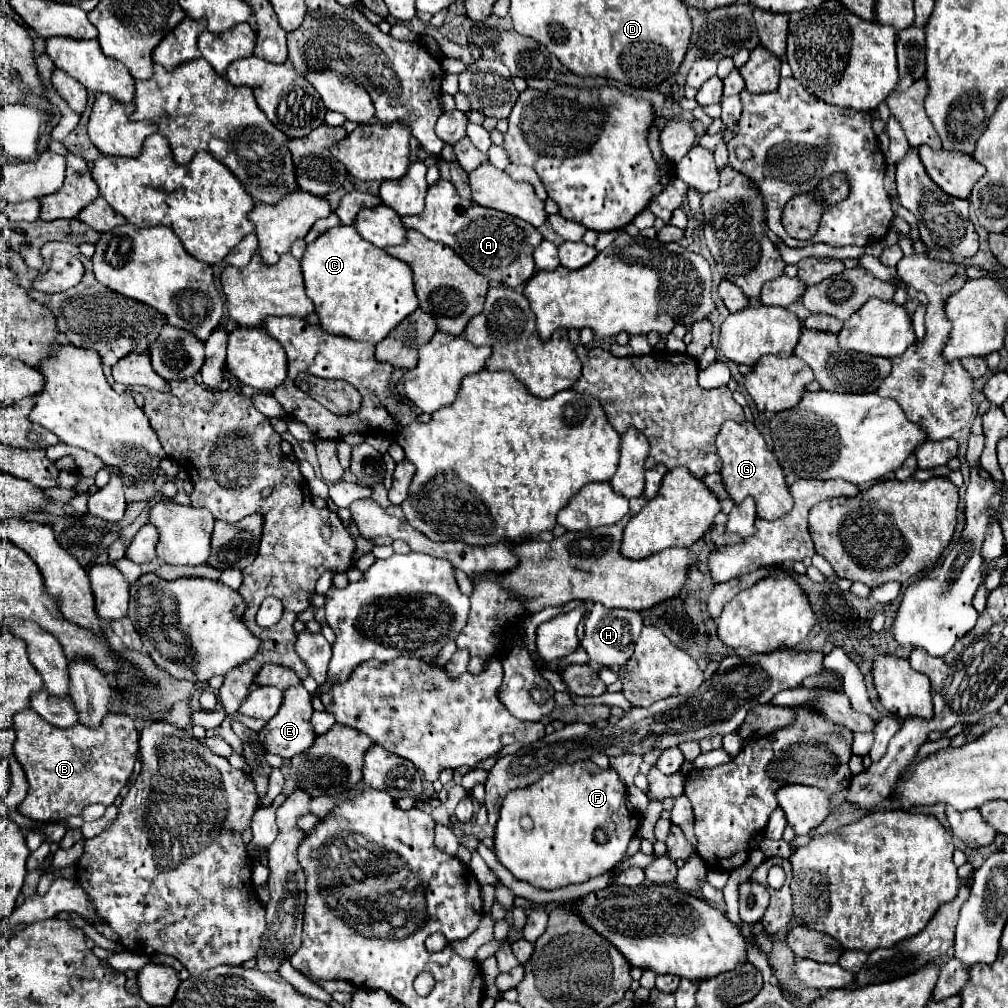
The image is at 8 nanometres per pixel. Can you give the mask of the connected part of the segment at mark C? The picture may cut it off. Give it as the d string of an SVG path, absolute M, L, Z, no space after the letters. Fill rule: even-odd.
M346 193L336 209L336 215L344 225L332 227L320 235L306 247L304 257L300 259L306 295L314 303L320 327L332 335L368 341L374 345L382 341L404 317L418 309L410 267L404 261L386 255L384 249L362 241L352 227L360 209L376 205L380 205L380 199L370 193Z

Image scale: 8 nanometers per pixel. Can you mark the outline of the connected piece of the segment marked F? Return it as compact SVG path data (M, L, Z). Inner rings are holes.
M592 761L562 765L546 773L530 787L510 791L500 809L500 819L494 833L494 853L498 861L518 879L536 889L560 889L566 885L584 883L592 877L612 871L626 855L628 841L640 825L640 815L630 805L626 785L614 769L600 769Z

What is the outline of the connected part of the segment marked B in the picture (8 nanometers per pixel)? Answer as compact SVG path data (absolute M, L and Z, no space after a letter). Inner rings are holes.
M24 709L14 715L14 729L14 755L26 771L30 785L18 811L38 821L80 815L80 811L90 803L102 803L106 807L112 805L122 787L126 787L138 755L138 731L134 727L134 719L126 715L108 713L98 731L86 725L60 729L52 727L36 711Z

